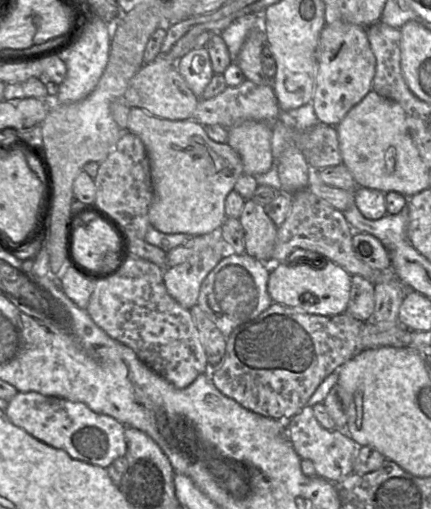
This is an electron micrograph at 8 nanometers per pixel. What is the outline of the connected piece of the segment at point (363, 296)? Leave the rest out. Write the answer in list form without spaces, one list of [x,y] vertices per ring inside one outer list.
[[[352,275],[347,312],[362,322],[370,322],[374,307],[374,285],[361,276]]]

